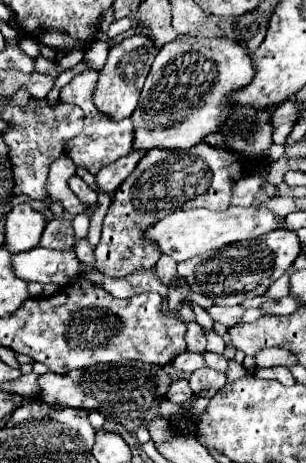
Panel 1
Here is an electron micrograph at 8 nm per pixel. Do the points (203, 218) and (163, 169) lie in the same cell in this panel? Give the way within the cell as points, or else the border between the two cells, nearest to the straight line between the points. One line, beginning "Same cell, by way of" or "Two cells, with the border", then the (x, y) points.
Two cells, with the border (146, 234), (146, 231), (151, 229), (160, 219), (164, 219), (164, 217), (171, 215), (174, 211), (189, 208), (220, 210), (221, 208), (231, 206)

